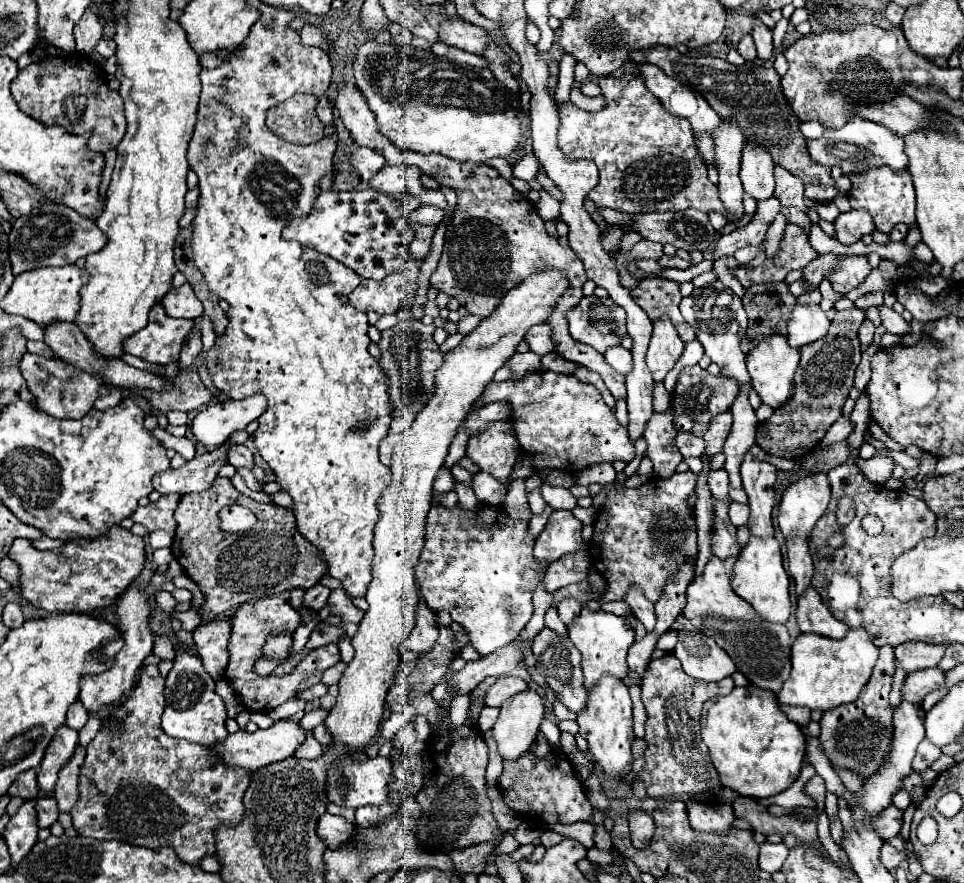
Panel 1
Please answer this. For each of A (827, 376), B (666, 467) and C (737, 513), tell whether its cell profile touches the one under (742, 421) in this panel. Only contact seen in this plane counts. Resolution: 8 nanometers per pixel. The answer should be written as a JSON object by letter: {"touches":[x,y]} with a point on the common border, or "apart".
{"A":{"touches":[755,432]},"B":"apart","C":{"touches":[739,502]}}

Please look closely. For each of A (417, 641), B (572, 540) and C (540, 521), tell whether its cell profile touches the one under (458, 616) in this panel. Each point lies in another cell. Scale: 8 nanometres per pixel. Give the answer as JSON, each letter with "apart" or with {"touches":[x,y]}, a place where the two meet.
{"A":{"touches":[427,605]},"B":{"touches":[533,552]},"C":{"touches":[530,530]}}

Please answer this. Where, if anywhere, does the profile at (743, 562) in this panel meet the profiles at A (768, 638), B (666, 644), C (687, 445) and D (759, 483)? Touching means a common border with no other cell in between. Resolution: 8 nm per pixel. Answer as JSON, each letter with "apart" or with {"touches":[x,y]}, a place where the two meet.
{"A":{"touches":[748,601]},"B":"apart","C":"apart","D":{"touches":[762,537]}}

